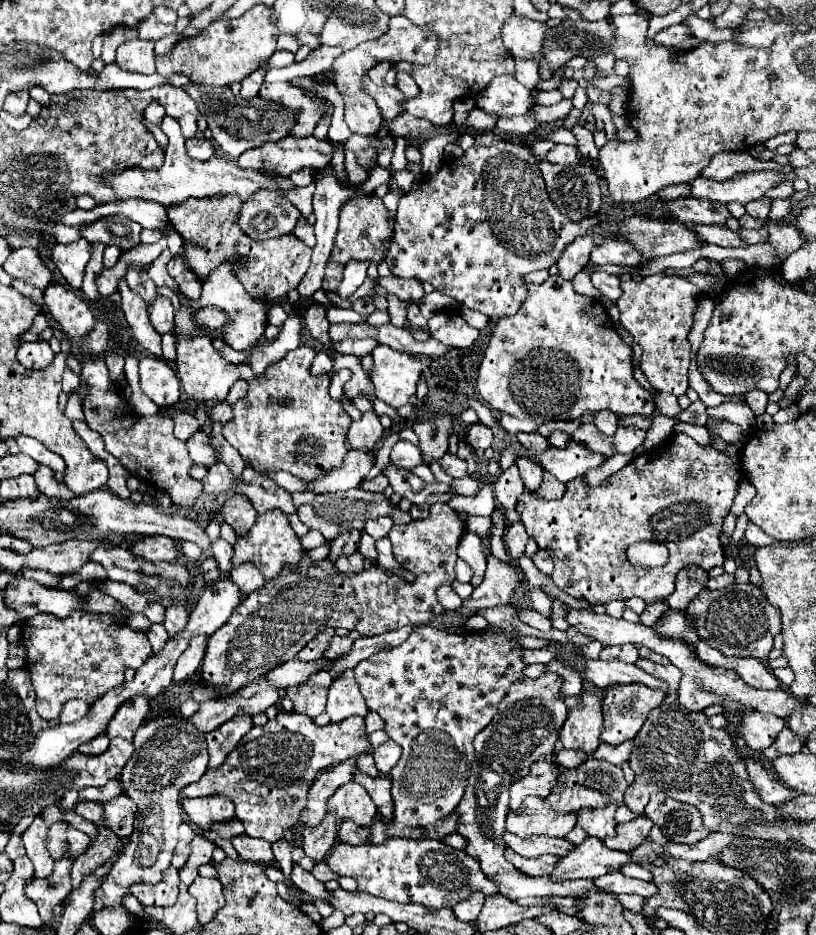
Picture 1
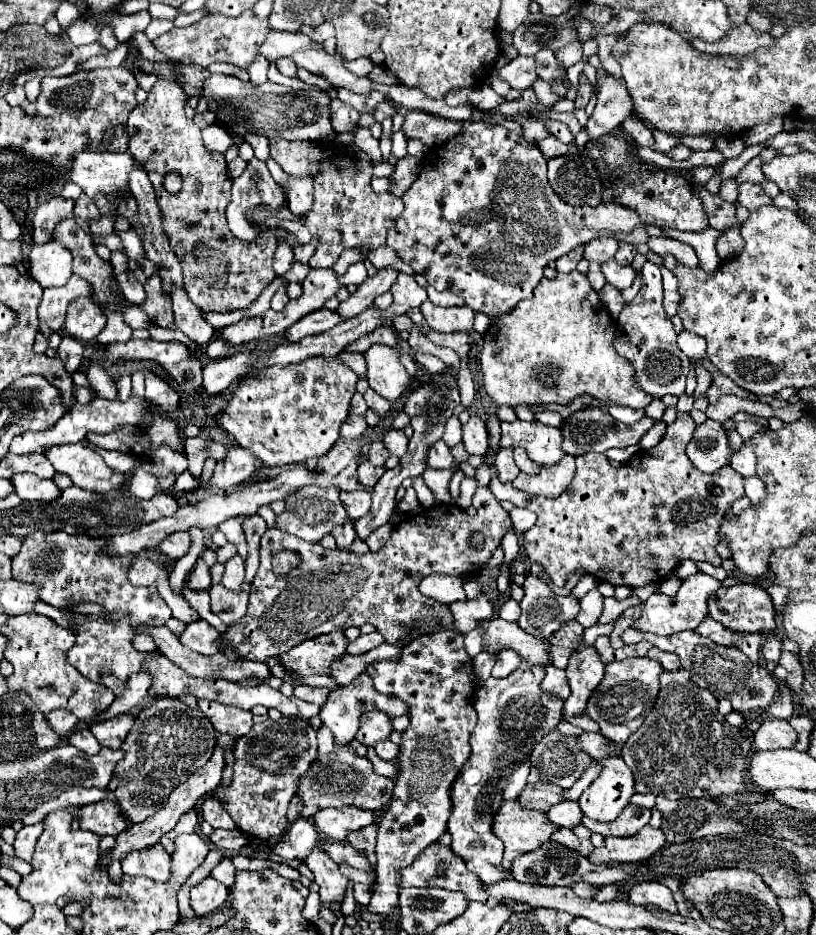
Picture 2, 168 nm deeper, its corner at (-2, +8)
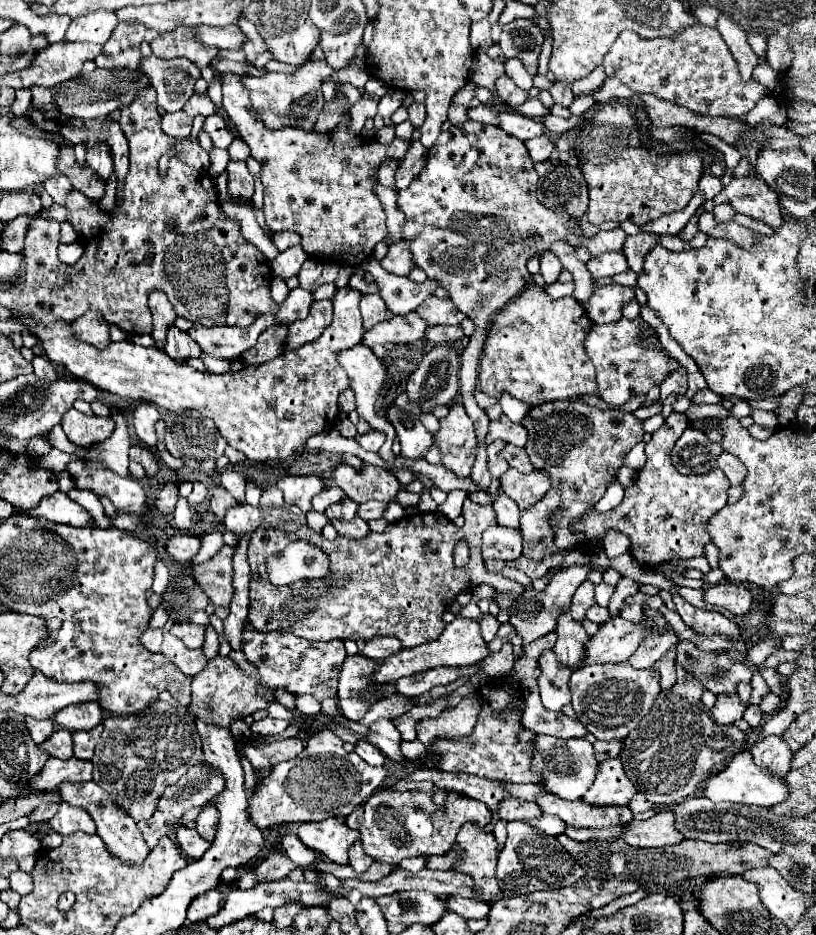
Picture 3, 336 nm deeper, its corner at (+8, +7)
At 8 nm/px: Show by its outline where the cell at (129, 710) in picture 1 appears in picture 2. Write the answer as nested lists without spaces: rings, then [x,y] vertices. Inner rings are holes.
[[[120,714],[116,718],[110,718],[108,722],[94,722],[90,730],[96,736],[96,740],[100,742],[100,746],[114,750],[124,742],[128,730],[132,728],[132,722],[134,718],[130,714]]]

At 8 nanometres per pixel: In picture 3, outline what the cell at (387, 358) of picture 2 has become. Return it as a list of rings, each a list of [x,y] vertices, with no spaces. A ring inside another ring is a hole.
[[[358,343],[356,347],[342,351],[338,355],[338,363],[348,373],[350,387],[356,393],[356,403],[358,403],[356,409],[360,417],[366,419],[374,429],[380,429],[380,431],[390,429],[386,419],[378,419],[374,413],[374,403],[388,379],[388,371],[382,359],[378,359],[370,347]]]

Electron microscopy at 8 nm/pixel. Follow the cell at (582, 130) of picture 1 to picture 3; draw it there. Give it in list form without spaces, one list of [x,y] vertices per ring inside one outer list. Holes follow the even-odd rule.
[[[502,113],[500,115],[500,127],[522,141],[528,141],[528,139],[544,133],[544,125],[540,121],[524,117],[520,113]]]

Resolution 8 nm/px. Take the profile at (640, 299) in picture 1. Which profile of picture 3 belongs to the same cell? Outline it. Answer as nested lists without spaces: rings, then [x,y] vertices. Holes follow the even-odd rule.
[[[620,317],[618,321],[606,325],[594,325],[586,337],[586,353],[596,367],[596,395],[612,405],[624,405],[632,395],[646,395],[652,387],[660,385],[670,375],[672,357],[662,347],[656,329],[642,317]]]

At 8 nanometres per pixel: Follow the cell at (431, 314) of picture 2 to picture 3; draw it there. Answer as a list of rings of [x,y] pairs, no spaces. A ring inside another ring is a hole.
[[[436,297],[422,301],[416,313],[428,323],[428,327],[458,325],[464,319],[464,315],[454,307],[454,303],[450,303],[450,299],[436,299]]]

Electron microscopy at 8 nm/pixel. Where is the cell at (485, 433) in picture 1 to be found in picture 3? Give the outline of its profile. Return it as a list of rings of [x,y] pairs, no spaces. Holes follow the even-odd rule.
[[[450,405],[448,417],[440,419],[440,431],[434,445],[442,451],[442,465],[452,469],[458,477],[468,477],[476,455],[476,433],[470,417],[462,405]]]

